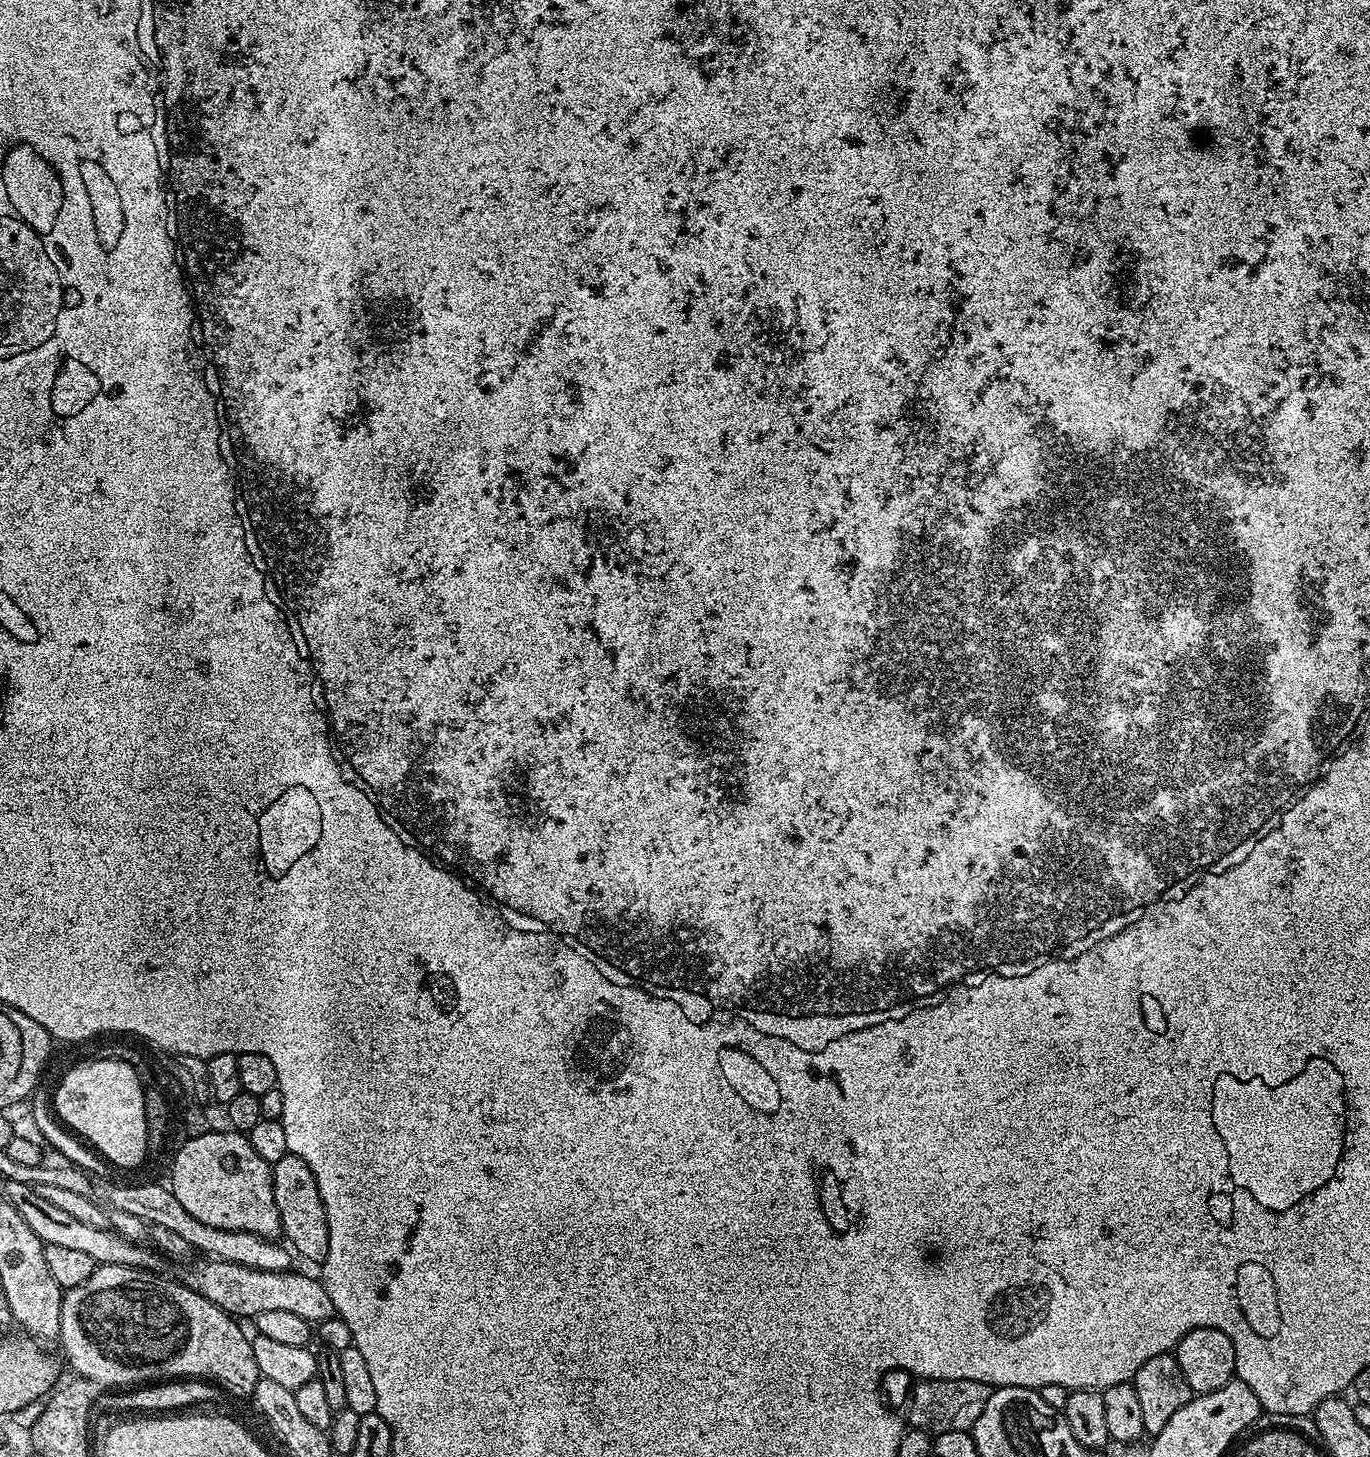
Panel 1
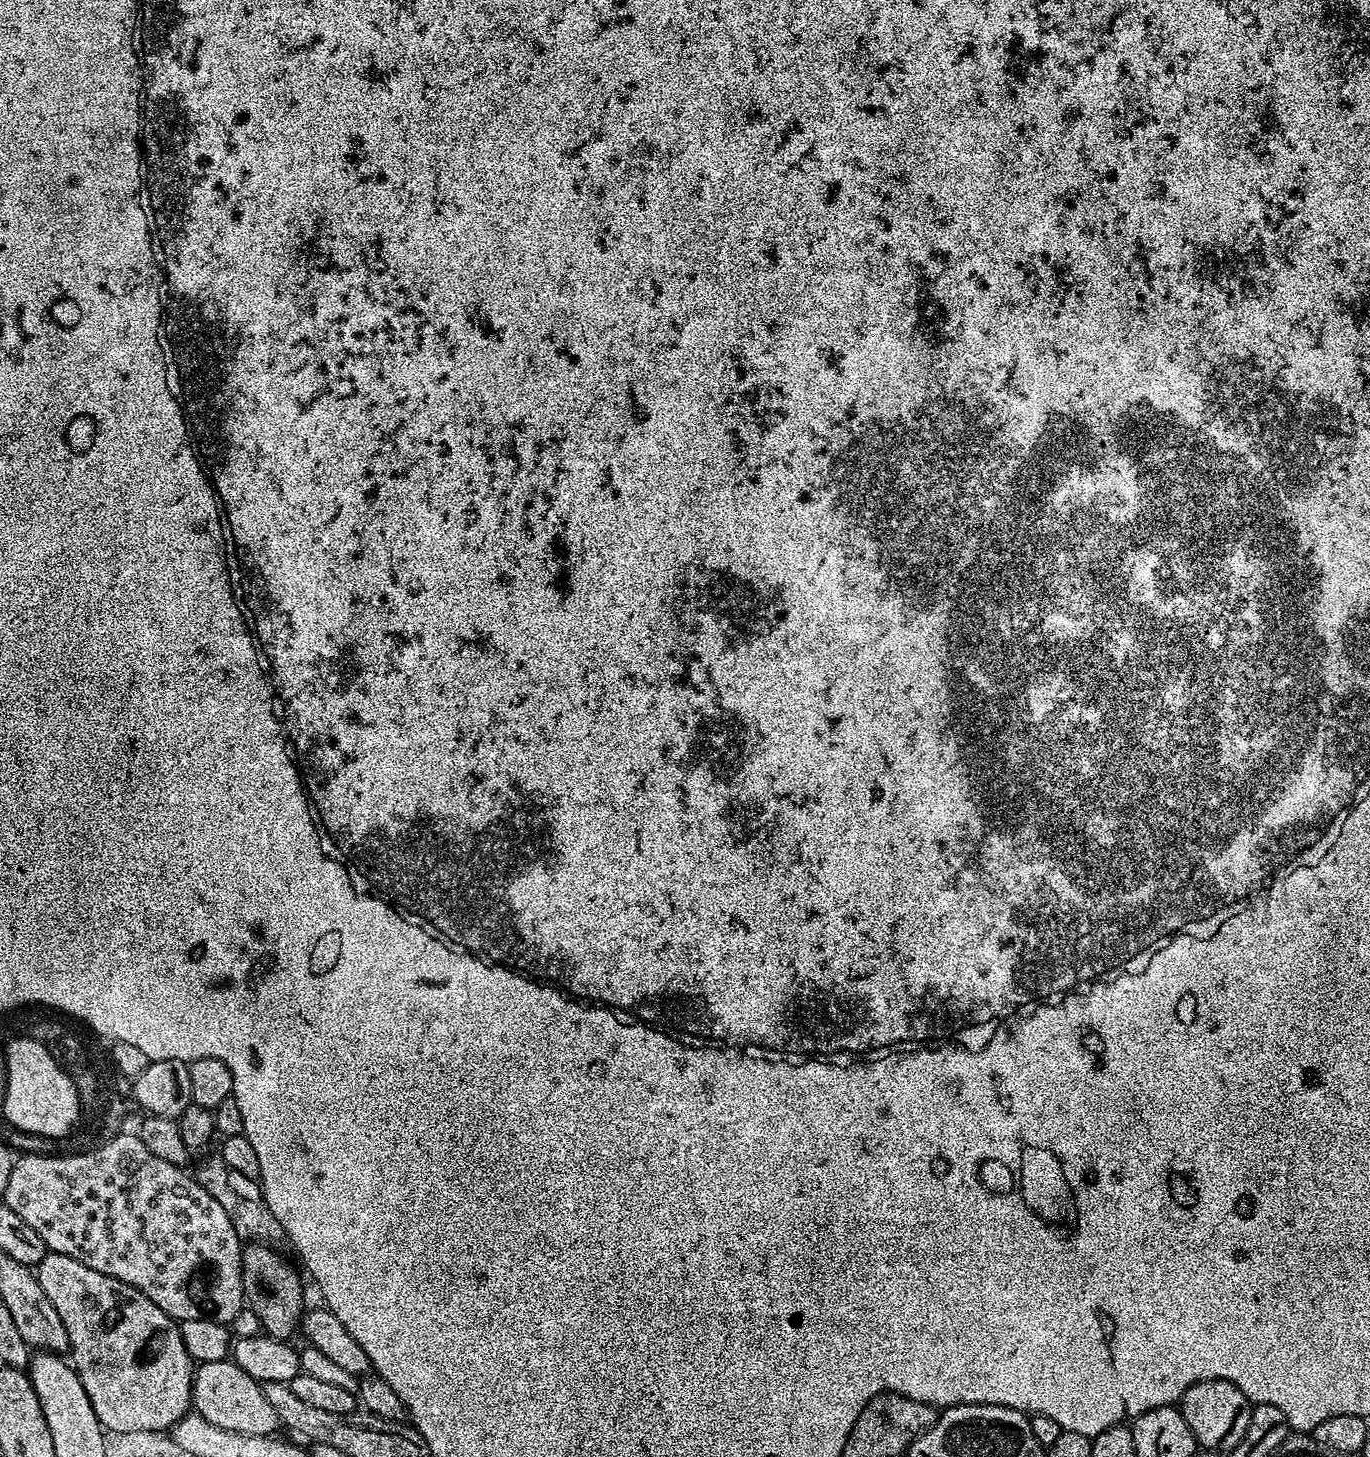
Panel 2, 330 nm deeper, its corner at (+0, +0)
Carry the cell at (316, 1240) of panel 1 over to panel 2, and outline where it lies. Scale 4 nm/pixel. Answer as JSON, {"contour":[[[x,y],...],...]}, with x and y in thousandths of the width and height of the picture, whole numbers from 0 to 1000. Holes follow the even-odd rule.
{"contour":[[[181,852],[177,854],[175,865],[178,872],[178,888],[185,902],[191,905],[192,916],[212,920],[213,916],[218,914],[218,909],[223,898],[222,884],[216,874],[217,868],[213,868],[206,860],[201,859],[199,857],[201,856],[193,852]]]}

